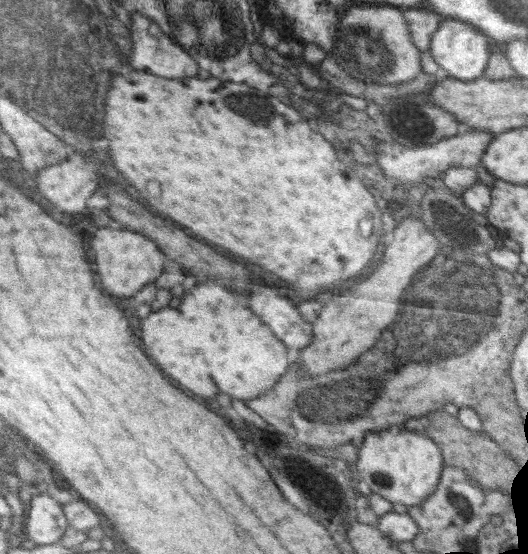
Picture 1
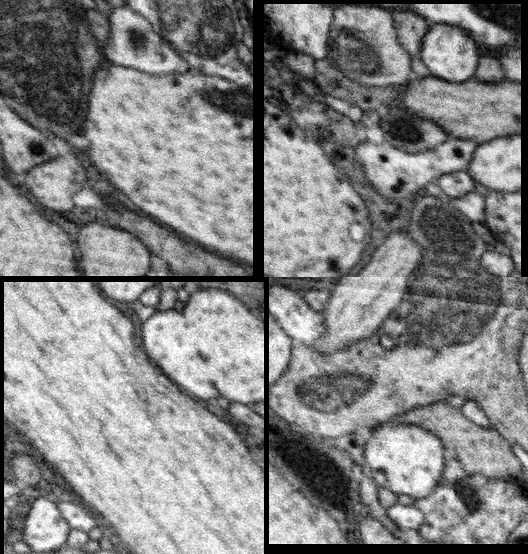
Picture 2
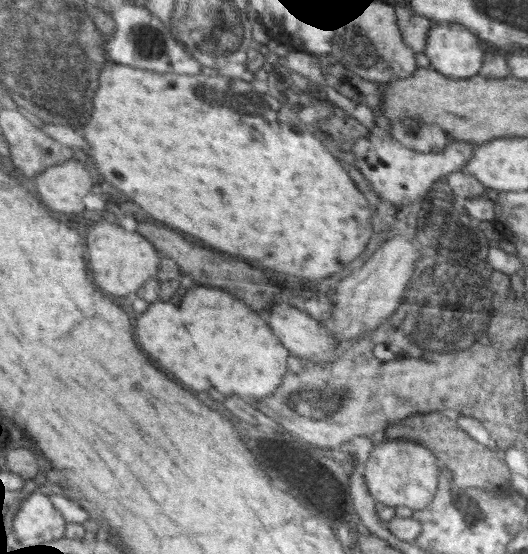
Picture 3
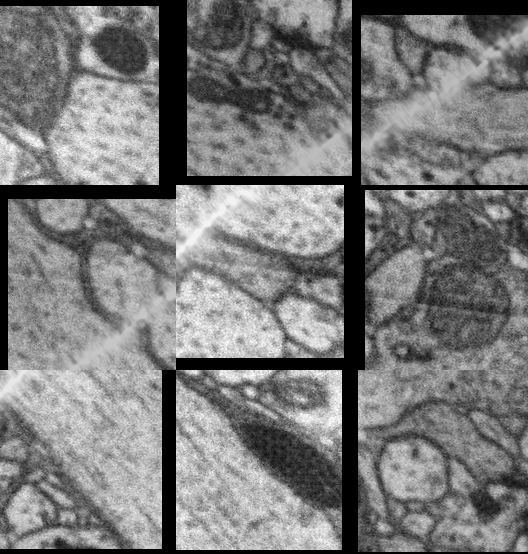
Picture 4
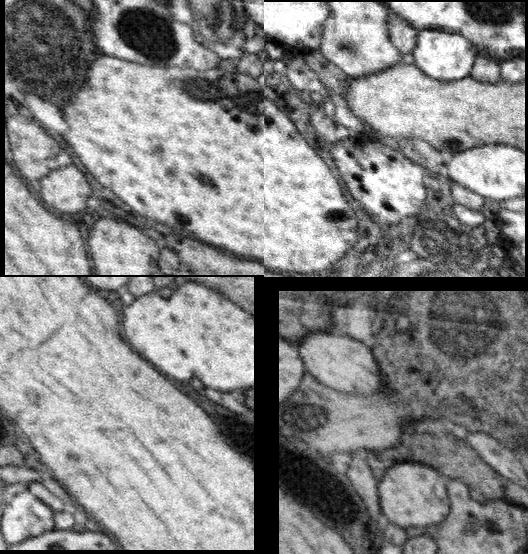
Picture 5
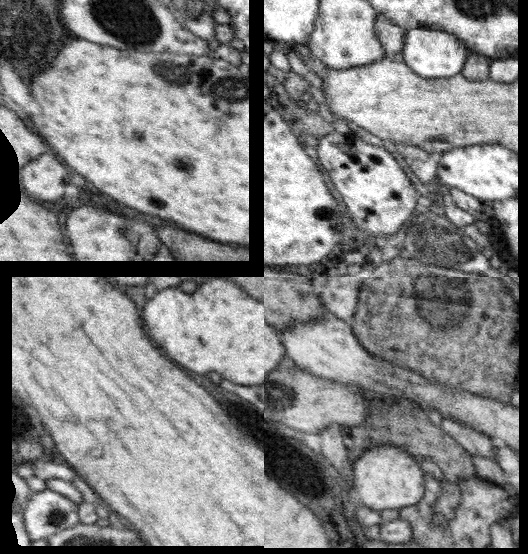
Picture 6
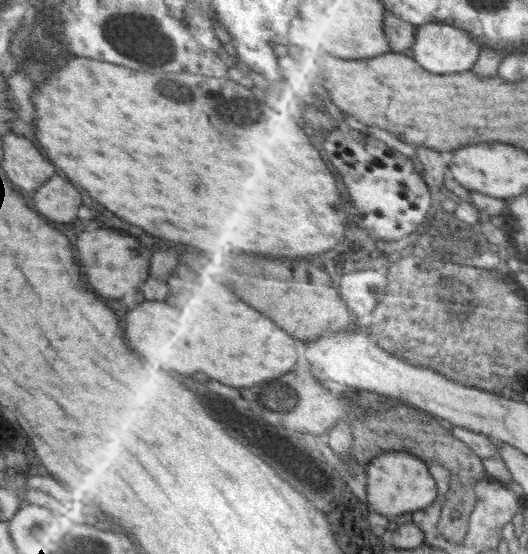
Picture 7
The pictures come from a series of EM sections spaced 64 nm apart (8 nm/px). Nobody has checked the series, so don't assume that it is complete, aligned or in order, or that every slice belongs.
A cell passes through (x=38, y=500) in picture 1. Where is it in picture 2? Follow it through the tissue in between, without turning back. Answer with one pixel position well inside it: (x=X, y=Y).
(x=44, y=529)

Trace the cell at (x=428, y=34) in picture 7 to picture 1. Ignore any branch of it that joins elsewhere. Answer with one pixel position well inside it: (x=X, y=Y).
(x=462, y=54)

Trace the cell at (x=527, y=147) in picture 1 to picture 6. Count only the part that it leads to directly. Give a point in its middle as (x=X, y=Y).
(x=490, y=173)

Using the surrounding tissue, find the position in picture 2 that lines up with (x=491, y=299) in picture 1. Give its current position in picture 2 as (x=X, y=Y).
(x=495, y=289)

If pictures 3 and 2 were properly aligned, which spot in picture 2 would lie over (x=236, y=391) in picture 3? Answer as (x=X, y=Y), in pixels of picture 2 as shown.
(x=239, y=395)

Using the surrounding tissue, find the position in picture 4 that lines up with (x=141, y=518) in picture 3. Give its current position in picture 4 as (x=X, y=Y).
(x=134, y=507)

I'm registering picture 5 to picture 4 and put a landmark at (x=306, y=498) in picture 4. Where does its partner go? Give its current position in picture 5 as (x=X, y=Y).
(x=323, y=522)

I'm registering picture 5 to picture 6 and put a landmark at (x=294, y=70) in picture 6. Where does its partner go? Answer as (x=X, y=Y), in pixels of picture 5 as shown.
(x=301, y=72)

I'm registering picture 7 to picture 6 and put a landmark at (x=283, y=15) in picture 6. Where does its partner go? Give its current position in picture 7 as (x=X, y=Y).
(x=292, y=21)

